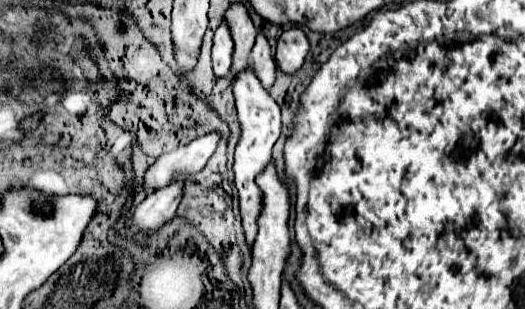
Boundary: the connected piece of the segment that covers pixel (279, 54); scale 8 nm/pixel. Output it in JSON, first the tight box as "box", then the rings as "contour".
{"box":[275,28,309,74],"contour":[[[299,28],[285,30],[277,42],[277,52],[275,52],[277,68],[283,74],[295,74],[303,66],[307,52],[309,52],[309,42],[303,30]]]}

